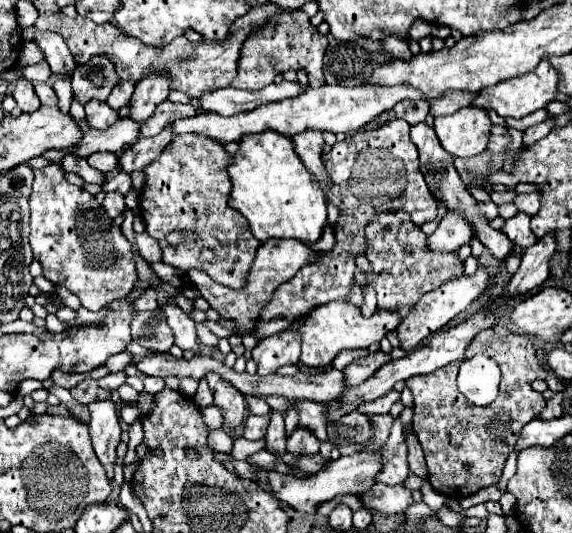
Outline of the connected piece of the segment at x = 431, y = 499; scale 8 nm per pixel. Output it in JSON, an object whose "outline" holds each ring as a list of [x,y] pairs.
{"outline":[[[429,481],[423,483],[423,487],[421,487],[421,495],[423,495],[423,501],[431,507],[433,513],[437,513],[437,511],[445,505],[445,497],[443,497],[441,493],[437,493],[437,491],[431,487]]]}

